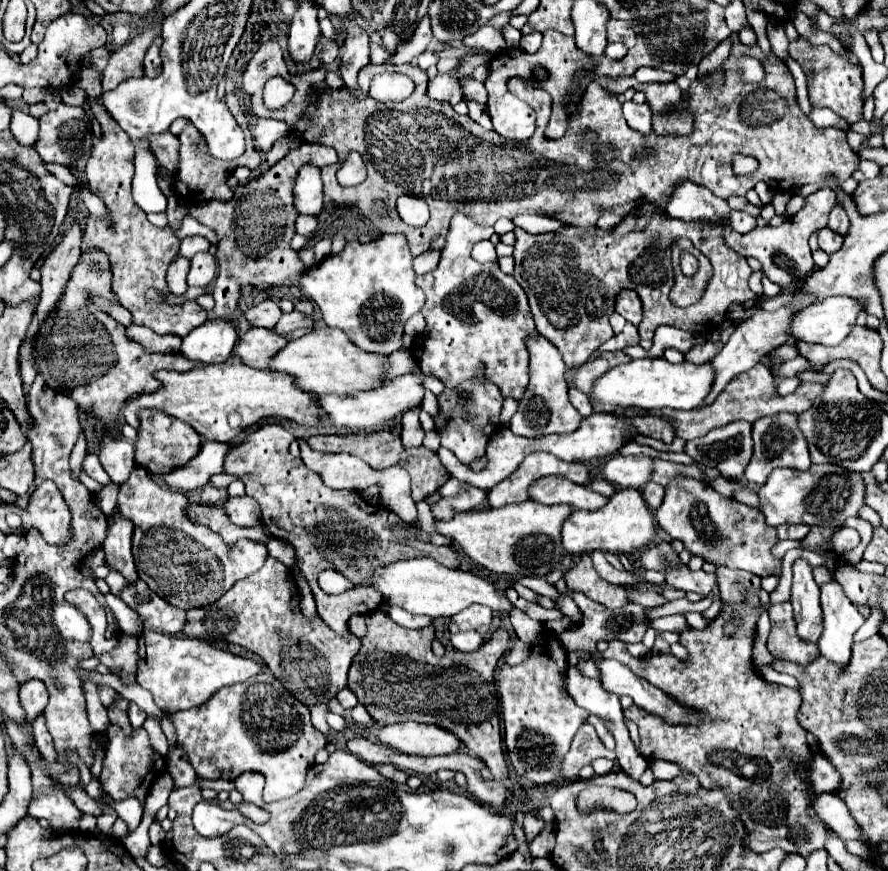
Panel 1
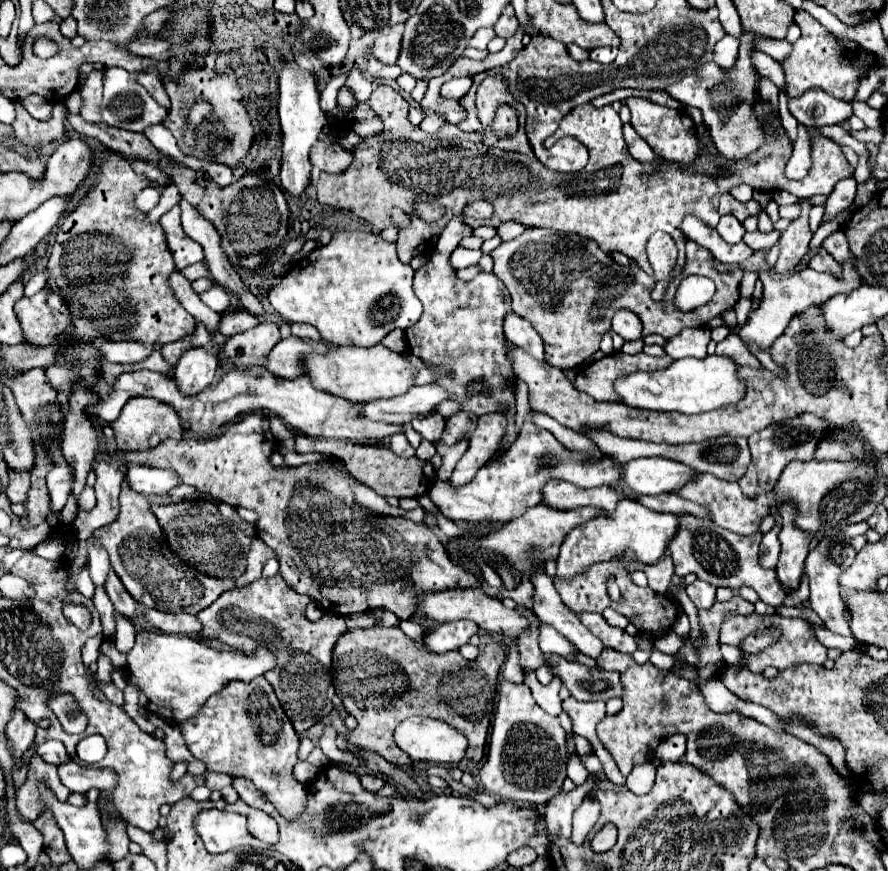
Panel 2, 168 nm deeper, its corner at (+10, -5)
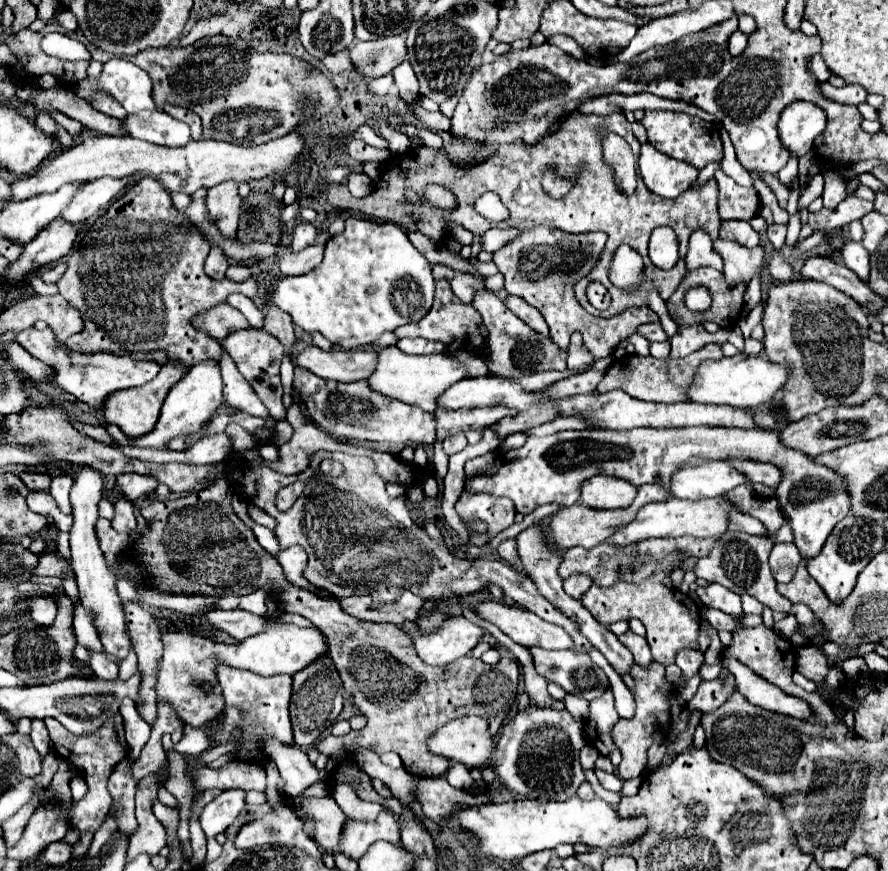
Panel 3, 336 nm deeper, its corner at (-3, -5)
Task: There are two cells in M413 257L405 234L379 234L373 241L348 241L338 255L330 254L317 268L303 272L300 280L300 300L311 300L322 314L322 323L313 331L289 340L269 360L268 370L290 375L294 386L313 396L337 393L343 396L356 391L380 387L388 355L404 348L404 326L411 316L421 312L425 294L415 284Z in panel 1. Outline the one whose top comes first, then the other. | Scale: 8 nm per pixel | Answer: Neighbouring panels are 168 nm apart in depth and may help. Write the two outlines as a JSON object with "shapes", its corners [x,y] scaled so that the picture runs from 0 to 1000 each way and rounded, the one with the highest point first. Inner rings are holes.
{"shapes":[[[[427,269],[420,277],[404,279],[392,277],[381,293],[372,292],[357,308],[341,312],[338,321],[340,340],[338,344],[350,344],[363,361],[363,371],[382,377],[394,394],[404,401],[430,409],[437,409],[455,400],[455,374],[463,363],[474,358],[479,338],[467,326],[465,295],[456,269]]],[[[361,372],[352,380],[337,387],[336,389],[325,390],[321,398],[318,398],[311,408],[303,413],[302,425],[316,429],[327,431],[330,434],[331,443],[347,450],[352,455],[380,451],[386,455],[398,452],[401,449],[411,449],[428,444],[431,436],[432,425],[437,420],[437,409],[411,404],[401,395],[394,394],[393,388],[384,378],[374,377]]]]}

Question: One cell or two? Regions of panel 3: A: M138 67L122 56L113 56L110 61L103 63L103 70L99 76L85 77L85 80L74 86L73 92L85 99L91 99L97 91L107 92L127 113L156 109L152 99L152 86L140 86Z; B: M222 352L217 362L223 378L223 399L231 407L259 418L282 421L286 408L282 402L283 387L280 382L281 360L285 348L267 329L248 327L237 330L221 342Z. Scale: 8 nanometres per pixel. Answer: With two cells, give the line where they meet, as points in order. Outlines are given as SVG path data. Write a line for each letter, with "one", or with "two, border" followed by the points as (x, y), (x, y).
A: one
B: two, border (223, 348), (267, 409), (271, 418)

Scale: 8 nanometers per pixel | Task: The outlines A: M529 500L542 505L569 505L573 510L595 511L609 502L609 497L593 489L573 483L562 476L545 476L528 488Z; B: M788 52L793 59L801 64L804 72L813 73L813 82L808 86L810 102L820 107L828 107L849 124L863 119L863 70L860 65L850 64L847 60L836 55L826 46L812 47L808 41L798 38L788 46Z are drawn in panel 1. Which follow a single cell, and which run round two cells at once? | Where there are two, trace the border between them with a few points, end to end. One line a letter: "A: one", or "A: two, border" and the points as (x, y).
A: one
B: one

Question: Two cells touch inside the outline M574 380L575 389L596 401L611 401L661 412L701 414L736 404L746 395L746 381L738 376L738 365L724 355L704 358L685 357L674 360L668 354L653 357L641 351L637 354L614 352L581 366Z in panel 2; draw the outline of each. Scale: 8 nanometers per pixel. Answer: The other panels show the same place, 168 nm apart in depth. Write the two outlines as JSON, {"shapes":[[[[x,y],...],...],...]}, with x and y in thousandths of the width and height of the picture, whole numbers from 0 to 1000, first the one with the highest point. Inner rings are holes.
{"shapes":[[[[722,403],[717,406],[691,404],[654,420],[646,436],[648,447],[666,455],[671,460],[688,460],[700,463],[693,449],[693,437],[713,427],[738,427],[749,425],[758,418],[759,412],[752,406],[735,410]]],[[[815,408],[793,411],[771,410],[759,413],[753,423],[738,427],[713,427],[693,437],[693,449],[702,464],[733,472],[789,475],[829,464],[840,454],[840,437],[831,432],[831,419],[825,411]]]]}

